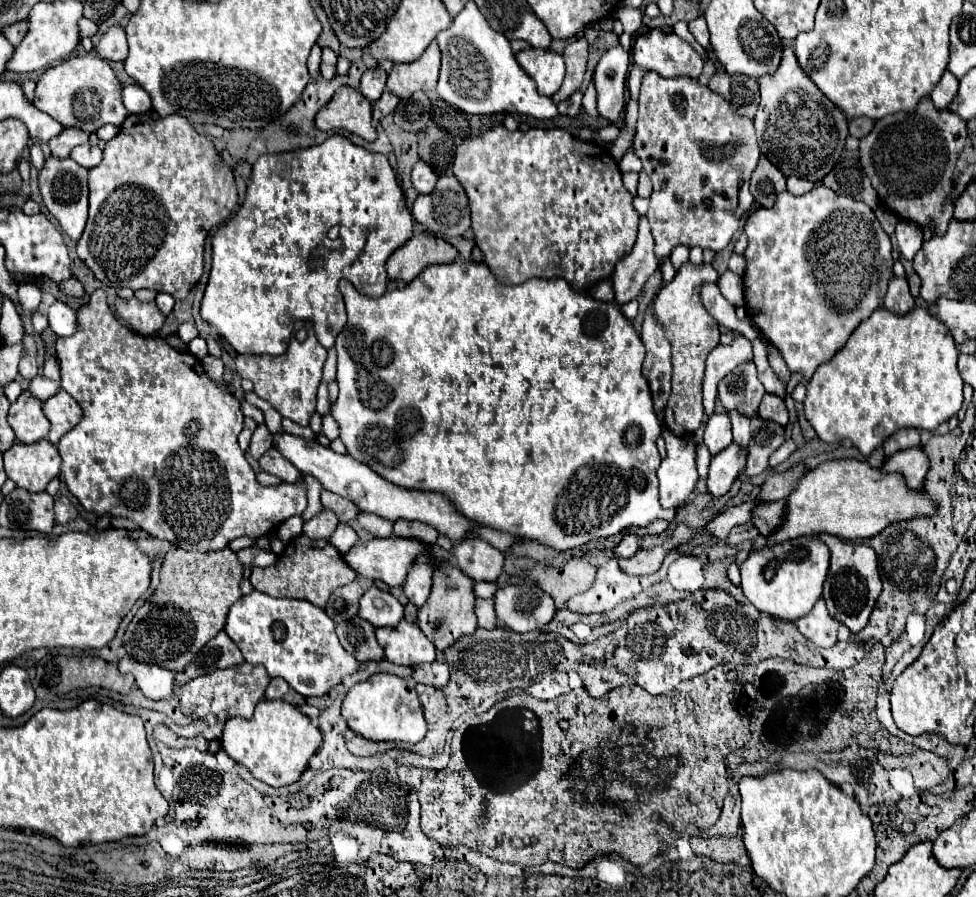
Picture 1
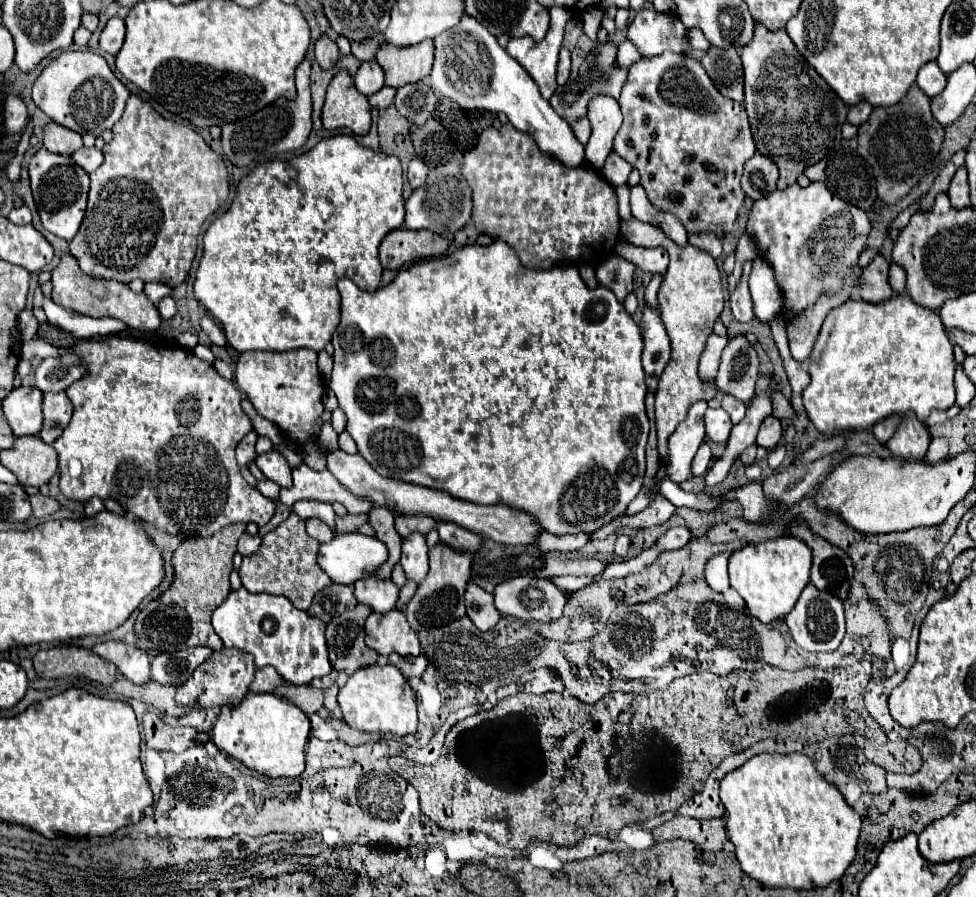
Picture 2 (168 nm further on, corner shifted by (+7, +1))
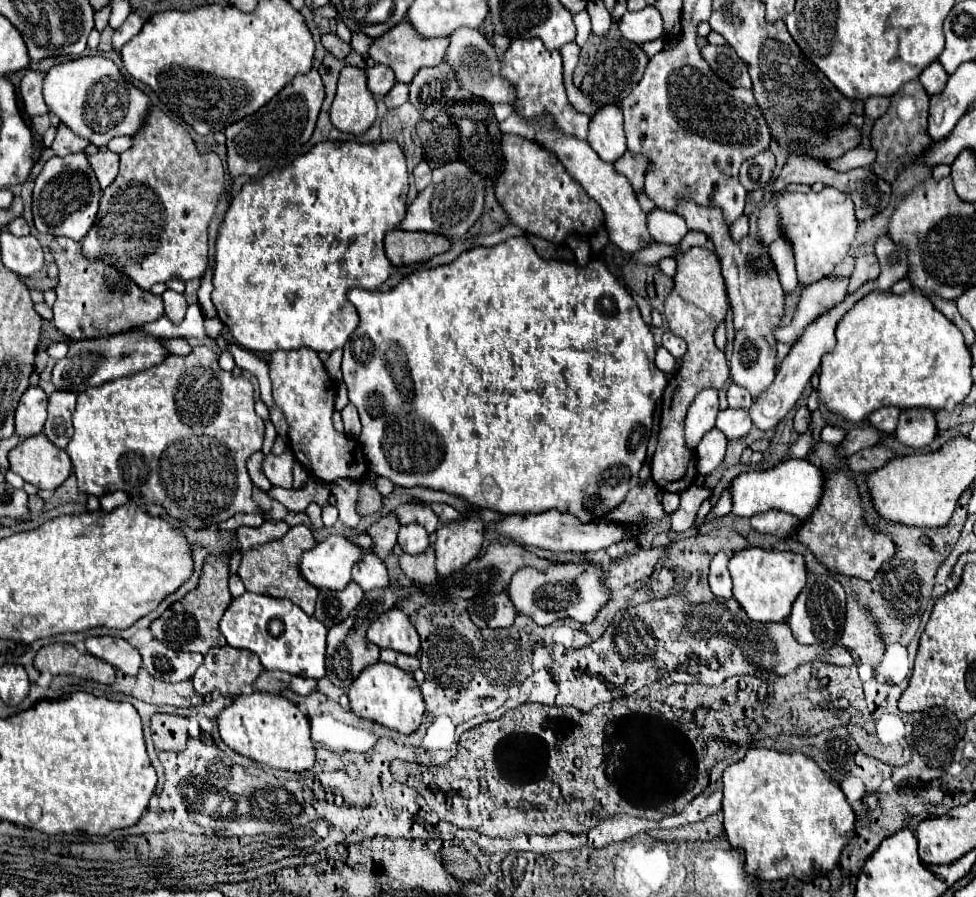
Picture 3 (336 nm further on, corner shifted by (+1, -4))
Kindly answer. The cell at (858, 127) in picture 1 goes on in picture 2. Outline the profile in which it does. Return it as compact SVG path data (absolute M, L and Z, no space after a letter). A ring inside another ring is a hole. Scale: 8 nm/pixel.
M861 103L861 105L853 105L853 107L849 107L847 121L849 121L851 125L857 125L857 127L859 127L859 125L871 115L871 111L873 111L871 105L865 105L865 103Z

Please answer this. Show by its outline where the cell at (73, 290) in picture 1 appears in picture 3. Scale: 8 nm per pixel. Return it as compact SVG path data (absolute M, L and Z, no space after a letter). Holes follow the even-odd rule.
M53 238L49 244L59 268L59 282L55 286L57 300L53 304L53 324L69 340L99 338L109 334L127 332L135 326L155 322L163 316L163 298L141 290L133 280L123 278L119 270L105 264L103 260L89 260L83 254L81 242L69 238Z

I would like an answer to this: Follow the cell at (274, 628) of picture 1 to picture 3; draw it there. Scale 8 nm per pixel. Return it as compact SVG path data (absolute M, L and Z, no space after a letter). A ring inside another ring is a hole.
M245 592L239 598L233 598L231 606L227 608L221 620L221 632L229 646L255 652L265 670L283 670L315 680L325 676L327 628L289 600L275 600L271 596Z

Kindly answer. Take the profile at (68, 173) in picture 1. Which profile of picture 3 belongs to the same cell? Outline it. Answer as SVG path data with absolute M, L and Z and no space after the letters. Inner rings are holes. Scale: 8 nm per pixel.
M85 152L53 156L35 178L33 188L33 224L41 234L67 236L81 242L95 222L99 210L101 188Z

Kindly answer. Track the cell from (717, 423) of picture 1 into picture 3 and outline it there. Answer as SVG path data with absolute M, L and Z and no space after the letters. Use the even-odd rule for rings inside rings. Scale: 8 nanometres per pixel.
M727 408L717 414L717 428L727 436L727 438L745 438L751 430L751 418L749 410L739 410L739 408Z

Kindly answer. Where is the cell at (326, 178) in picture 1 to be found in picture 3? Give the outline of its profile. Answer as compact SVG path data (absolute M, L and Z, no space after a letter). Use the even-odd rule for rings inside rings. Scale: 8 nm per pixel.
M341 140L319 142L319 144L315 144L307 154L299 156L293 164L289 165L291 166L287 165L285 166L287 168L283 168L283 170L273 170L273 172L269 172L267 176L263 176L263 178L257 180L257 182L247 182L247 184L243 184L243 188L239 190L239 194L231 200L231 206L229 206L229 210L227 210L227 214L225 214L225 218L223 218L223 222L221 222L221 226L219 226L219 236L217 236L217 244L215 244L215 248L217 248L217 252L215 252L215 268L213 268L213 286L215 286L215 290L213 290L211 296L213 296L213 304L215 304L215 308L217 308L219 320L223 320L223 322L227 324L227 328L231 330L235 342L237 342L239 346L251 350L251 352L267 352L267 354L271 354L271 352L275 352L275 350L297 350L297 348L303 348L303 346L307 346L307 348L311 348L311 350L315 350L315 352L321 352L321 350L325 350L325 352L333 352L335 348L343 348L343 344L349 340L349 336L353 334L353 330L355 330L357 324L359 324L359 316L357 316L357 312L351 308L351 302L347 302L347 290L351 290L351 288L377 290L381 284L385 284L385 280L389 278L389 272L391 272L393 266L405 266L405 264L413 264L413 262L427 262L429 258L447 252L449 246L451 246L451 242L449 242L447 238L439 236L439 234L429 234L429 232L405 232L405 230L397 228L397 224L399 224L399 220L403 220L403 214L405 214L405 208L407 208L407 204L405 204L405 196L407 196L409 176L407 176L405 154L403 154L403 150L399 148L399 144L397 144L395 140L377 142L377 144L361 144L361 142L353 142L353 140L347 140L347 142L341 142ZM387 232L389 232L389 238L387 238L387 254L385 254L385 250L383 250L383 238L385 238Z

